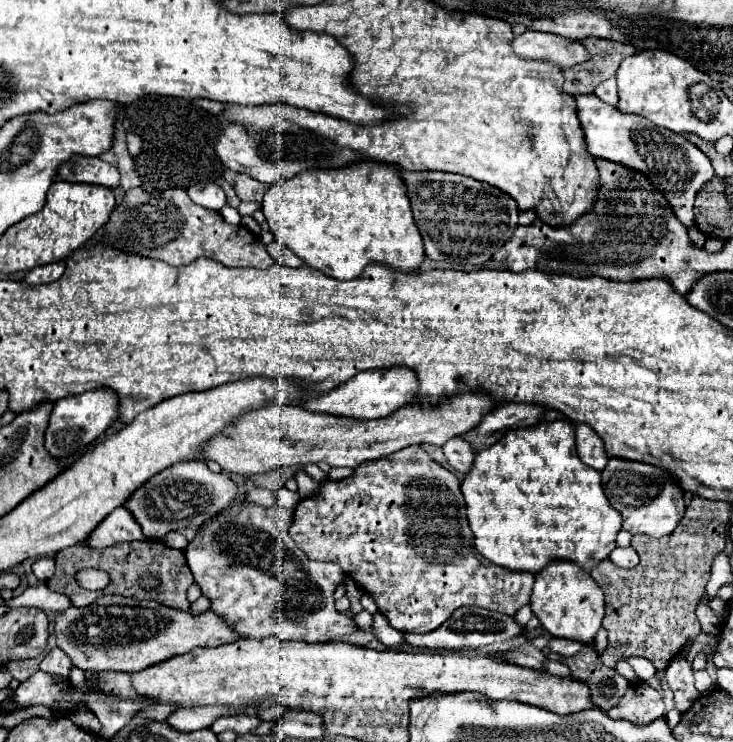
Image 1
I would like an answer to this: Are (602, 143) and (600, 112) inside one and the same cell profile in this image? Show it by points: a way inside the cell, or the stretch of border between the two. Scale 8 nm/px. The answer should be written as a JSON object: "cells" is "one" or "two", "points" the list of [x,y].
{"cells":"one","points":[[609,127]]}

